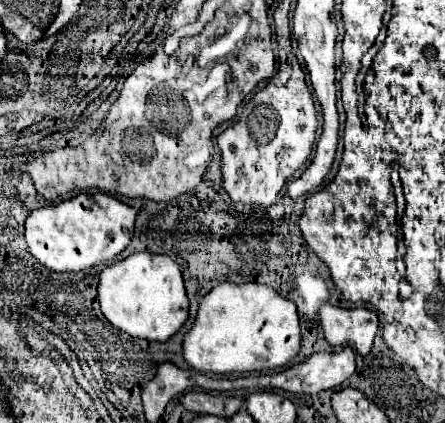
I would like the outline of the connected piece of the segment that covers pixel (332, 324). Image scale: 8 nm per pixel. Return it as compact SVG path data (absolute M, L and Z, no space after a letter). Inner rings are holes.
M322 304L320 324L328 344L350 346L362 356L370 352L378 332L378 316L368 308L338 308Z

